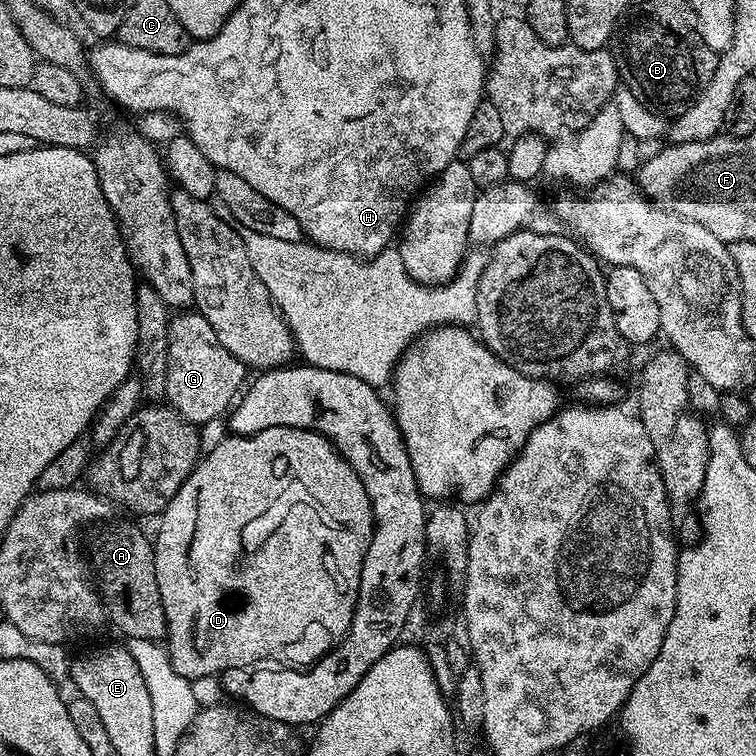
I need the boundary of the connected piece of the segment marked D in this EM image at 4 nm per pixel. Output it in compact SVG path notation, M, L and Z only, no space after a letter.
M270 426L266 430L262 430L253 436L237 436L228 434L225 440L220 440L212 449L205 451L201 455L195 470L186 478L186 482L182 482L182 486L178 490L178 494L174 494L174 498L170 498L170 502L165 506L162 515L159 517L160 529L157 530L156 536L154 532L154 566L156 567L156 577L158 578L158 594L162 594L162 610L166 614L166 622L168 630L166 633L166 647L174 670L178 670L178 674L182 674L187 680L199 682L207 676L212 678L219 677L220 673L230 670L231 668L251 668L259 665L261 662L275 662L280 666L311 666L316 661L321 660L327 652L332 651L344 636L348 633L348 627L352 621L352 612L356 608L356 599L360 593L360 563L364 561L364 555L369 544L372 543L372 503L366 494L366 486L362 486L362 482L358 478L358 474L350 466L350 462L341 456L339 450L329 442L320 432L312 432L308 428L291 428L290 426Z

